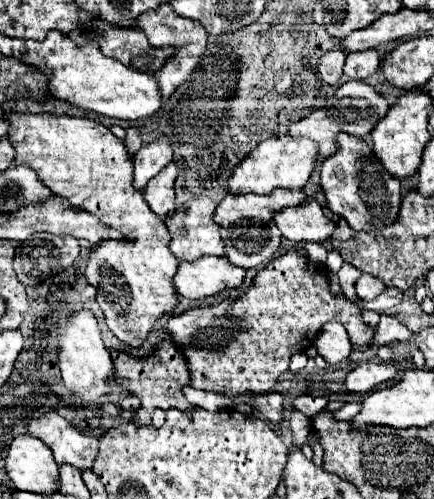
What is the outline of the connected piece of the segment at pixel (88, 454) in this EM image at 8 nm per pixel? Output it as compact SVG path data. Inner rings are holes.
M39 408L39 418L31 418L27 428L31 436L37 436L53 450L57 464L73 464L85 470L91 468L99 452L99 436L79 432L57 410Z

